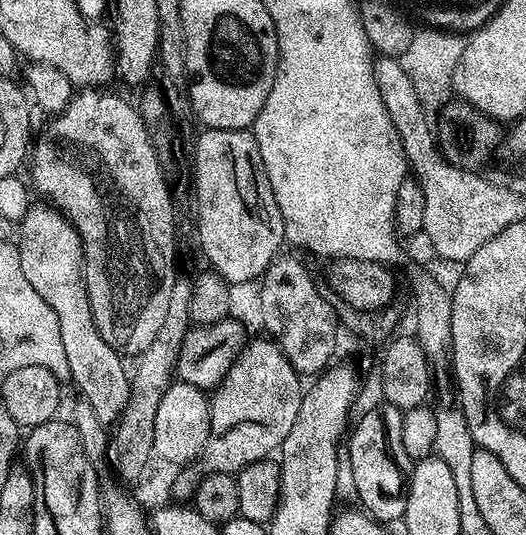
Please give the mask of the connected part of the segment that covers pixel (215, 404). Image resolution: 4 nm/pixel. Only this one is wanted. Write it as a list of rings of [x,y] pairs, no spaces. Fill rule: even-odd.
[[[269,337],[261,338],[242,347],[220,386],[209,396],[211,433],[200,456],[203,472],[237,476],[248,465],[271,458],[296,425],[303,380],[281,347]]]

